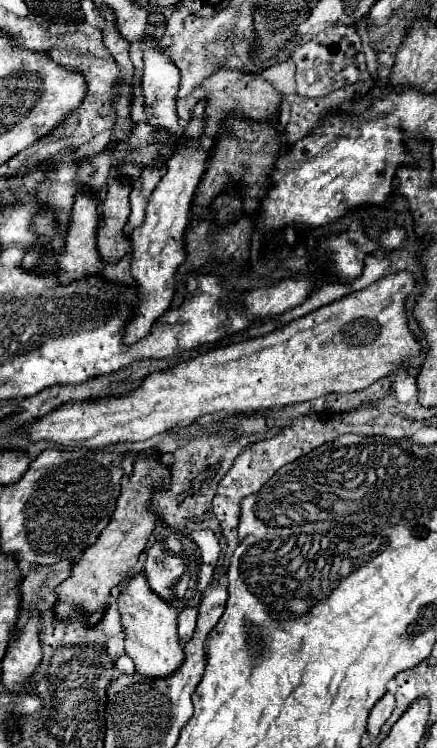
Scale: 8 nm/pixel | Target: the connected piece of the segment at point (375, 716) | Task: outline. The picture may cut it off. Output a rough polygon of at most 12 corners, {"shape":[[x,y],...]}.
{"shape":[[391,692],[373,706],[369,714],[369,732],[381,732],[393,708]]}

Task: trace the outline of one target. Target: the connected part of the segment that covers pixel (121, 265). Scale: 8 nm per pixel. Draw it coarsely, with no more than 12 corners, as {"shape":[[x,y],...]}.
{"shape":[[125,256],[101,270],[105,280],[133,284],[131,258]]}

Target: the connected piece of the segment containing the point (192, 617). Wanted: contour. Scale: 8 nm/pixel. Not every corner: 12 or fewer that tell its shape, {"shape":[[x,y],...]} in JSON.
{"shape":[[197,608],[179,612],[179,638],[187,642],[197,624]]}

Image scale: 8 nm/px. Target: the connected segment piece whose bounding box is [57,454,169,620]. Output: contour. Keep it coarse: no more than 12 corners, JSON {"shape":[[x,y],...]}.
{"shape":[[157,454],[135,460],[111,522],[57,588],[59,616],[87,620],[137,564],[167,484]]}

